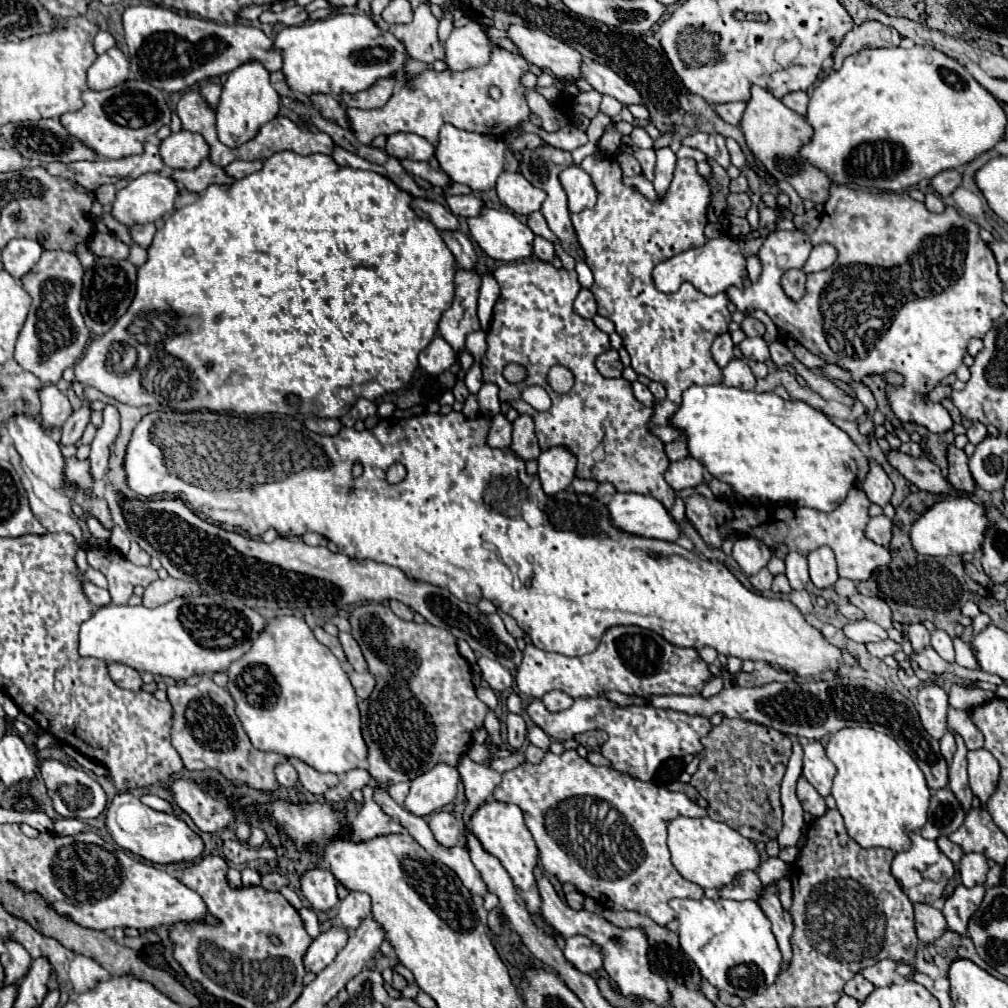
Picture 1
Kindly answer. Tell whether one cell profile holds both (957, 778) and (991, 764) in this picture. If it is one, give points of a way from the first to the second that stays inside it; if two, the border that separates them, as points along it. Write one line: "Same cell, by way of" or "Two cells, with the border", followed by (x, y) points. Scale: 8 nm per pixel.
Two cells, with the border (969, 751), (967, 755), (967, 773), (969, 778), (969, 785), (975, 797)

